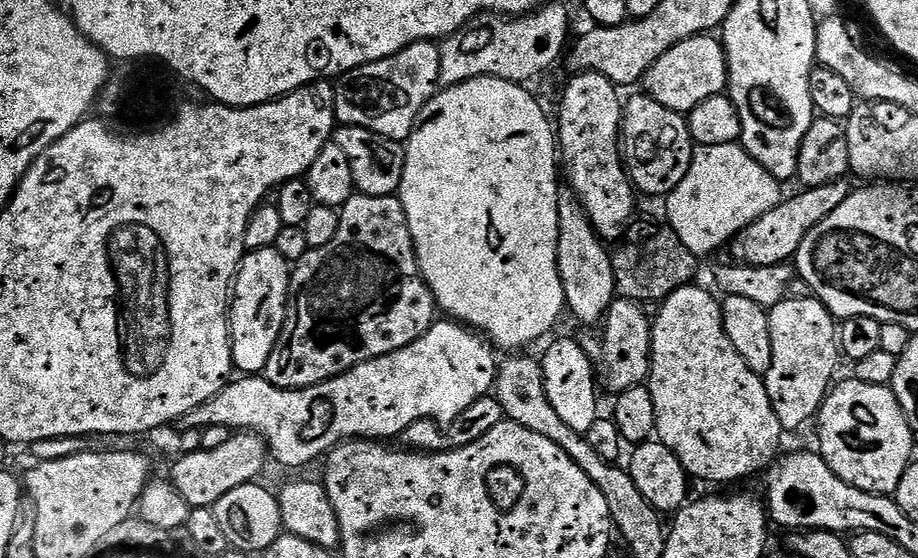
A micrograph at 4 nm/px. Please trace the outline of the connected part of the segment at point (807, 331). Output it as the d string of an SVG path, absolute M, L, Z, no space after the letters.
M786 298L770 309L768 317L774 358L770 362L770 370L763 373L762 379L770 394L774 414L778 414L781 429L785 433L796 432L817 419L824 399L837 379L836 367L842 361L838 324L827 306L817 299Z

